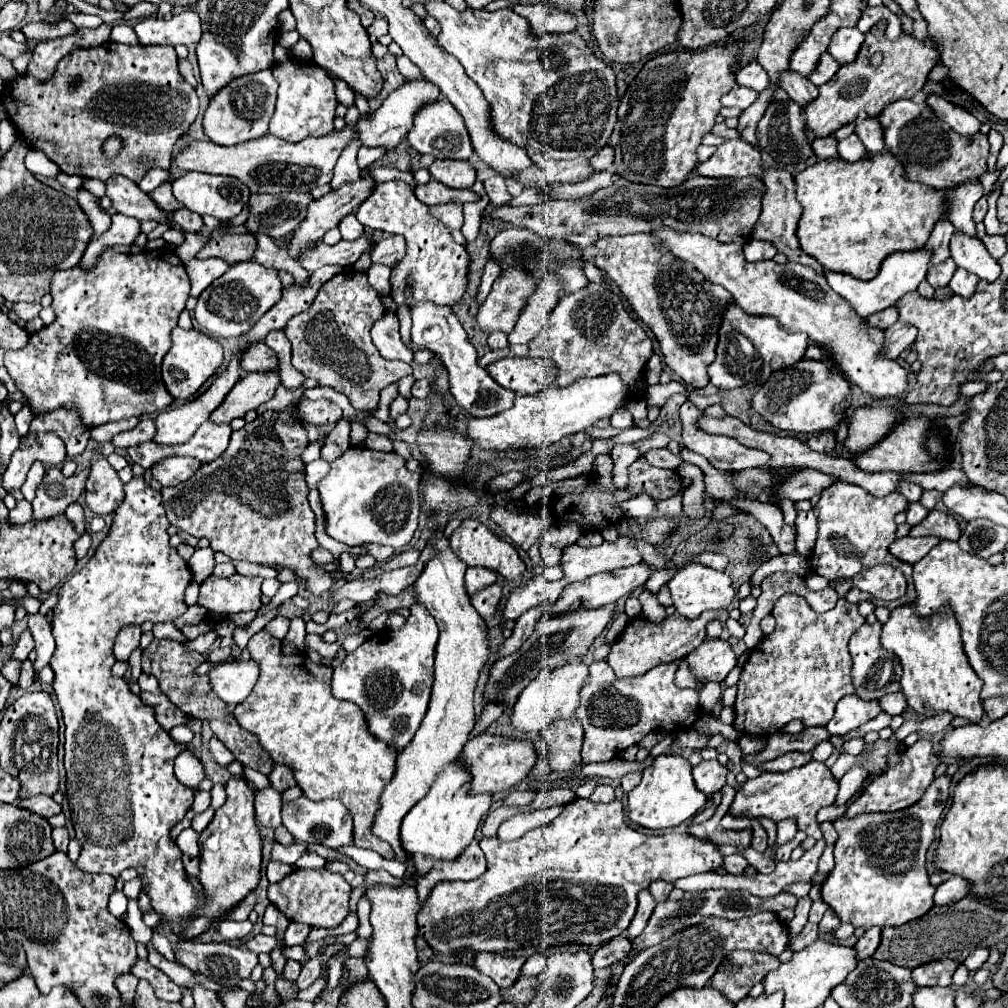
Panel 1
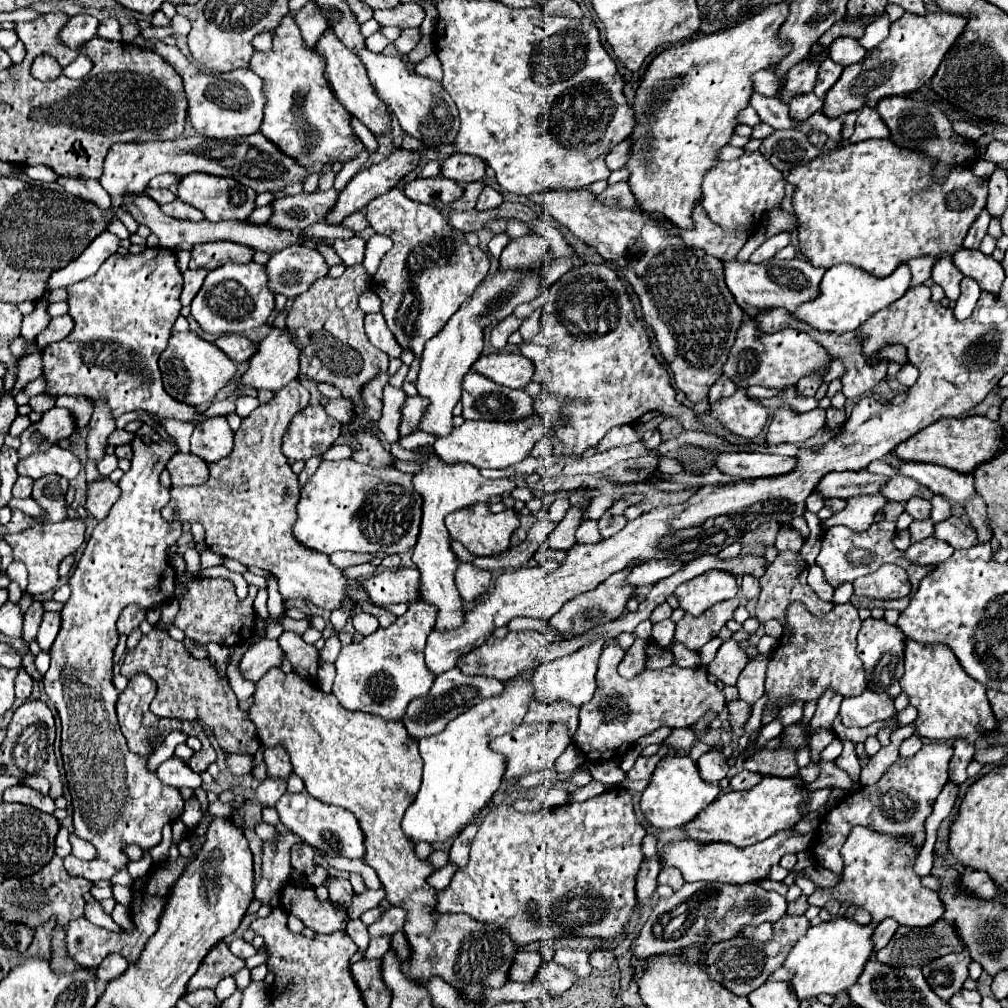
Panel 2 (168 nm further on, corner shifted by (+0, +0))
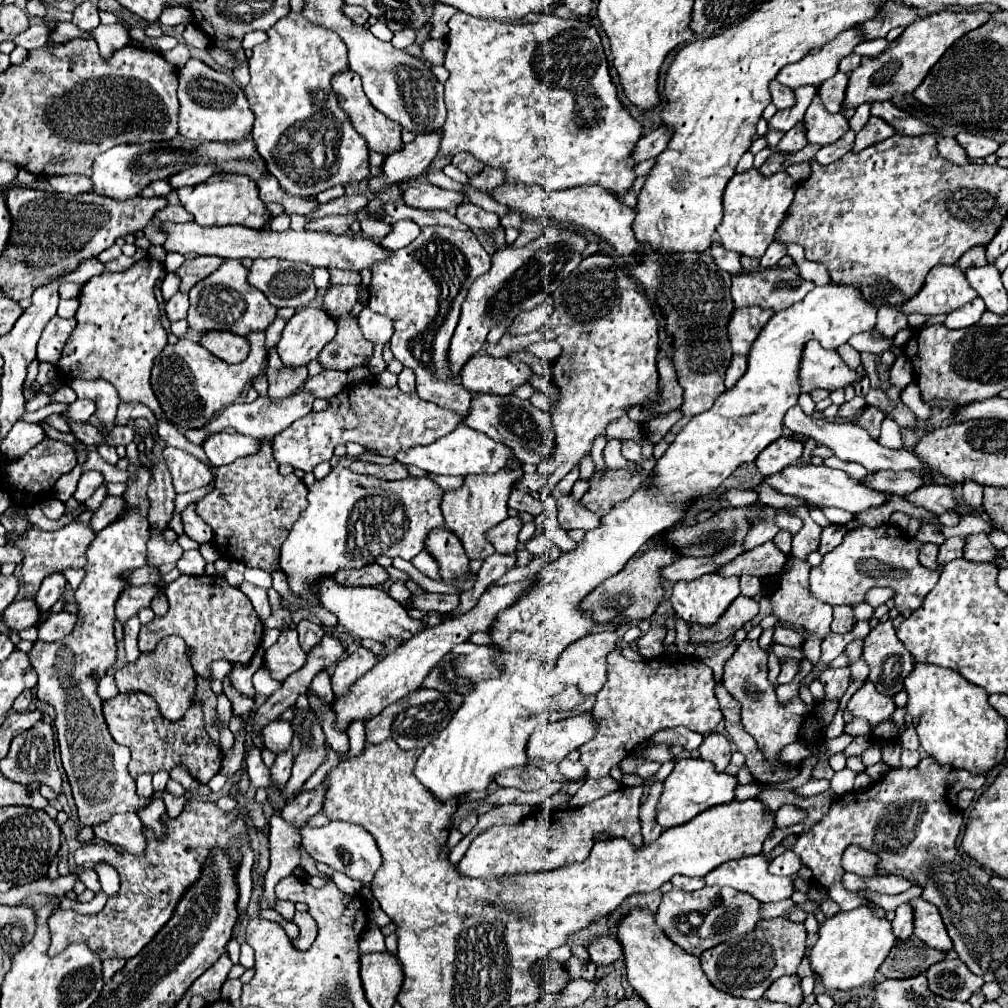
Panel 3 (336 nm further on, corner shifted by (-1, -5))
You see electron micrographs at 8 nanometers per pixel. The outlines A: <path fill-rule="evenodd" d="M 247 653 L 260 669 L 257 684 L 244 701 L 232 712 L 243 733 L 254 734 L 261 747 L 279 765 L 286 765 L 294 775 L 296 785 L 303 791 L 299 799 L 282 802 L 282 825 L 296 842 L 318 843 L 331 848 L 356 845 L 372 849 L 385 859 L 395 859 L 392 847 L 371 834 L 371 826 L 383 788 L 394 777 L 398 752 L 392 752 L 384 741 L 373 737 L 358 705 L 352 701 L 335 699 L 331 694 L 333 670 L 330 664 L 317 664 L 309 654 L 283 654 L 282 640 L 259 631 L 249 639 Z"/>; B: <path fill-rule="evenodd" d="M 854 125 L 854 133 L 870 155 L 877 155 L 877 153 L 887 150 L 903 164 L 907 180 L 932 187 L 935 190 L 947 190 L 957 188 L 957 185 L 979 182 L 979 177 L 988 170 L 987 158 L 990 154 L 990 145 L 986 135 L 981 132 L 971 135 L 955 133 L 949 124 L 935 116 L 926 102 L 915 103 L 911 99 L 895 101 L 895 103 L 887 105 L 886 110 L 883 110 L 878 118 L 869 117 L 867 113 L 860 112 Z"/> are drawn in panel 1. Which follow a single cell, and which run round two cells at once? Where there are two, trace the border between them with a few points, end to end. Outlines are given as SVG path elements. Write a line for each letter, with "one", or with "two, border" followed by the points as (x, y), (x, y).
A: two, border (303, 794), (313, 800), (335, 798), (341, 802), (348, 810), (353, 821), (352, 843)
B: two, border (878, 118), (883, 131), (883, 143), (886, 149)

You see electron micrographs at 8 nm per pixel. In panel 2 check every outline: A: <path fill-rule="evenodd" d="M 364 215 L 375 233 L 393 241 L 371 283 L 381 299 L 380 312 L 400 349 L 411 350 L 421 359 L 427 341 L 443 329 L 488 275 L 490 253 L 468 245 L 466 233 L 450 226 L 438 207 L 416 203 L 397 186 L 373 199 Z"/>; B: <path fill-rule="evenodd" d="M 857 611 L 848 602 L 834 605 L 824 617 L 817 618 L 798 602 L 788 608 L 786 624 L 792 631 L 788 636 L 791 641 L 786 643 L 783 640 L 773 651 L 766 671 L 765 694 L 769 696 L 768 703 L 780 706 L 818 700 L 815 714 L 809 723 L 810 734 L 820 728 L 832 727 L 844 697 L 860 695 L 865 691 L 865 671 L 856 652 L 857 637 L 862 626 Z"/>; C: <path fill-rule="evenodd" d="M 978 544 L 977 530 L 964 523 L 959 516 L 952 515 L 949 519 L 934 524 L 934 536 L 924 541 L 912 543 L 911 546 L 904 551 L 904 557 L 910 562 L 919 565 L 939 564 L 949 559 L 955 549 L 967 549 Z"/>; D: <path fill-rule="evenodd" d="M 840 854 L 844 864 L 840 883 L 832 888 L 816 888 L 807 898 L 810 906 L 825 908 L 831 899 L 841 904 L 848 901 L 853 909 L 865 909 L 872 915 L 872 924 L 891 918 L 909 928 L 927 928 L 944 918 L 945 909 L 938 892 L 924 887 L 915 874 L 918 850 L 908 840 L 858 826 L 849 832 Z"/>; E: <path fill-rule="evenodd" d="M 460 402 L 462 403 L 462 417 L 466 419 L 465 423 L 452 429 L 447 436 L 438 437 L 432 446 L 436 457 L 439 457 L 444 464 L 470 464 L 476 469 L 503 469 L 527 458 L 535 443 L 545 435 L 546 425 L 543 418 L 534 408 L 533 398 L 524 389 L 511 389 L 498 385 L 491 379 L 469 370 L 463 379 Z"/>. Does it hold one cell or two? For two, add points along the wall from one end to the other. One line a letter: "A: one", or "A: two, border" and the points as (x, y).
A: one
B: two, border (844, 696), (828, 687), (818, 699)
C: two, border (933, 536), (945, 540), (955, 548)
D: one
E: two, border (536, 410), (525, 419), (507, 423), (484, 419), (466, 420)

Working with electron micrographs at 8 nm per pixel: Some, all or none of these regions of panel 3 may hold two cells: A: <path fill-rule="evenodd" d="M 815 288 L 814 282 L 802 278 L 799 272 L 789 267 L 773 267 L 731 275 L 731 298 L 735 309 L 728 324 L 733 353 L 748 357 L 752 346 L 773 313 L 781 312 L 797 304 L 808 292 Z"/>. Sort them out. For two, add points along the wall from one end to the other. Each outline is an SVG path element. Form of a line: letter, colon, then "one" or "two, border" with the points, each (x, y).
A: two, border (735, 308), (757, 305), (769, 308), (773, 312)

